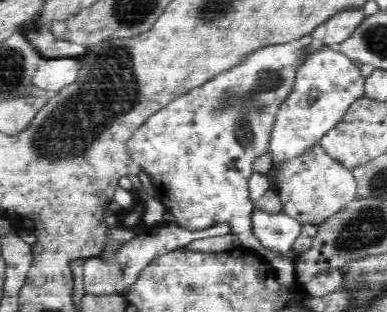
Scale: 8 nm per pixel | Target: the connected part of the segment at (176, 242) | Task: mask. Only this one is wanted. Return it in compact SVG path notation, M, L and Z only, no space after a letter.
M162 220L151 227L140 229L136 236L129 243L126 243L115 256L115 259L110 262L96 256L84 258L83 266L81 267L84 290L95 295L103 295L103 293L121 293L125 295L127 287L135 281L137 273L152 259L180 249L181 245L187 245L187 243L195 239L229 234L233 233L226 222L213 224L205 229L187 229L186 227L181 227L177 222L165 222Z

